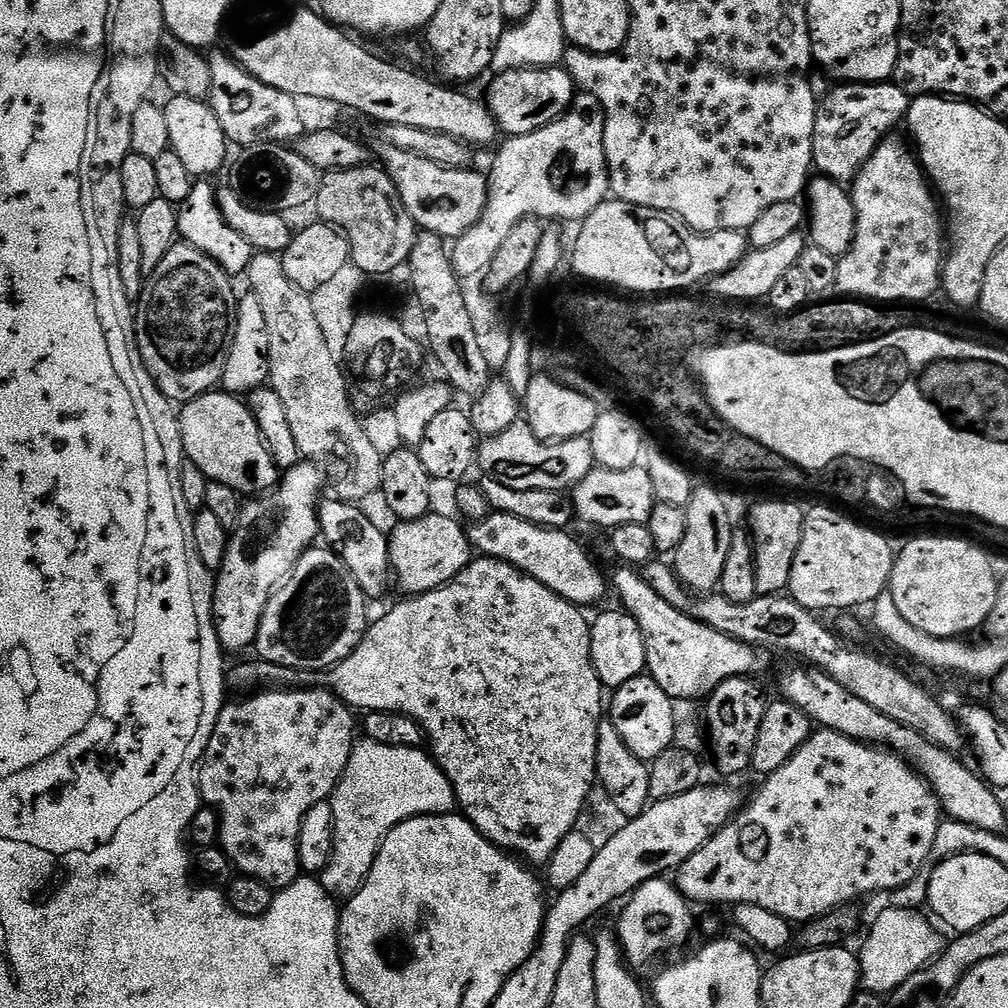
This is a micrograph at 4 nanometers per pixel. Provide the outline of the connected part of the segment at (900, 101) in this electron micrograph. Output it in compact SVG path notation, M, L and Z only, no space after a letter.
M844 82L833 87L816 105L812 162L821 177L835 180L837 184L851 185L862 166L874 154L874 150L889 135L891 128L901 127L907 117L910 97L894 82Z

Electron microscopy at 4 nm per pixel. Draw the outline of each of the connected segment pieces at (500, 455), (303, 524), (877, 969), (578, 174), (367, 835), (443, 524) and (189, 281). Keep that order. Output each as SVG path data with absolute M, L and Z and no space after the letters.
M518 422L502 434L487 437L478 448L478 468L484 476L510 486L510 490L554 490L567 493L576 487L596 464L588 436L549 442L539 440L527 422Z
M301 462L287 469L272 491L245 503L238 526L231 529L226 558L215 577L212 608L216 637L225 653L255 645L258 626L273 591L296 569L302 554L317 543L321 535L317 508L324 488L320 468L316 462Z
M912 908L882 909L877 914L864 945L858 948L861 983L866 986L881 984L885 990L891 990L906 982L906 978L910 978L921 967L920 948L941 947L940 936L936 933L937 925L932 924L927 924L923 914Z
M577 95L572 107L559 120L530 134L509 136L503 142L495 149L492 169L486 172L488 197L484 212L477 224L455 237L456 245L450 248L452 265L459 278L481 270L487 272L494 254L498 254L502 242L518 222L533 218L544 222L579 222L610 196L604 153L604 107L596 96Z
M367 738L357 739L353 743L346 770L336 783L330 803L334 810L334 850L330 862L319 873L318 879L323 888L340 902L348 901L363 886L390 829L413 820L415 816L447 816L457 807L452 783L427 751L419 748L391 748Z
M436 515L400 522L387 537L395 583L400 583L401 590L408 596L420 596L423 592L449 584L474 559L474 549L465 525L459 519Z
M183 242L175 244L166 254L166 258L162 258L162 262L158 262L158 270L151 272L147 279L145 279L144 288L140 292L140 299L134 308L136 348L140 352L140 357L150 374L150 378L156 383L158 390L167 400L183 406L189 400L204 396L206 393L213 391L223 381L226 362L228 361L230 346L232 345L232 329L234 327L234 317L238 303L238 292L232 289L232 284L234 284L233 277L224 272L222 266L218 266L218 262L214 262L206 254L202 254L202 250L194 250L194 246Z

